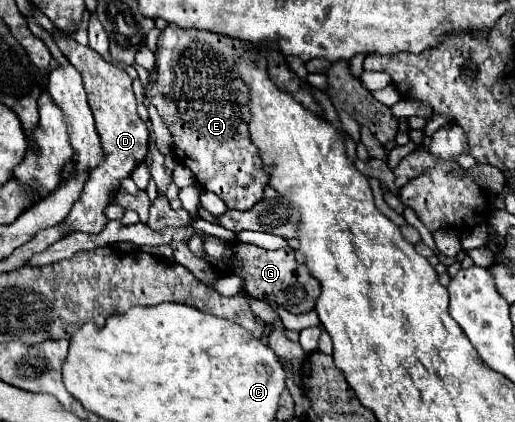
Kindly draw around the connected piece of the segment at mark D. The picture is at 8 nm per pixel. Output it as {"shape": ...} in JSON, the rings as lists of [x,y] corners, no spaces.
{"shape":[[[51,33],[51,37],[55,39],[61,53],[69,59],[69,63],[83,77],[83,85],[85,85],[85,91],[87,91],[87,101],[89,101],[89,107],[93,111],[95,125],[97,125],[101,145],[103,145],[103,151],[105,151],[103,163],[89,173],[89,181],[85,183],[81,199],[73,205],[71,213],[65,217],[61,227],[65,229],[65,233],[81,231],[81,233],[97,235],[97,233],[101,233],[101,229],[107,223],[107,217],[103,215],[103,211],[109,205],[111,193],[117,191],[119,181],[123,177],[129,177],[131,171],[145,159],[147,149],[149,149],[147,147],[149,131],[147,131],[147,125],[137,115],[137,103],[135,103],[133,89],[131,89],[131,77],[123,69],[107,63],[97,51],[93,51],[91,47],[79,45],[73,37],[69,37],[65,33]]]}

